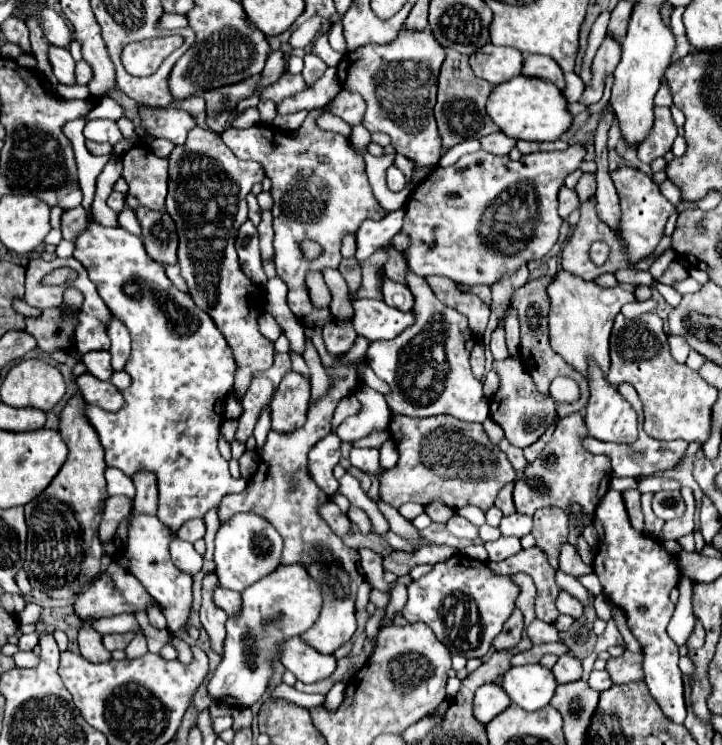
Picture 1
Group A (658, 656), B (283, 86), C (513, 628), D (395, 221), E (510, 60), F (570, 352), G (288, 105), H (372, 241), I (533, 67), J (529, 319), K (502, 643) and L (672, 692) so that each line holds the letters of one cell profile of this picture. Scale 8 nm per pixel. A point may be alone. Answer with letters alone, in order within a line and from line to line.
A L
B
C K
D H
E
F
G
I
J

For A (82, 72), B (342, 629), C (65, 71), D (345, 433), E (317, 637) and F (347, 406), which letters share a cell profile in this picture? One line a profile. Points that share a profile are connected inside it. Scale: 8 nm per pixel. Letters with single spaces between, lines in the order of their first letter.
A
B E
C
D
F

